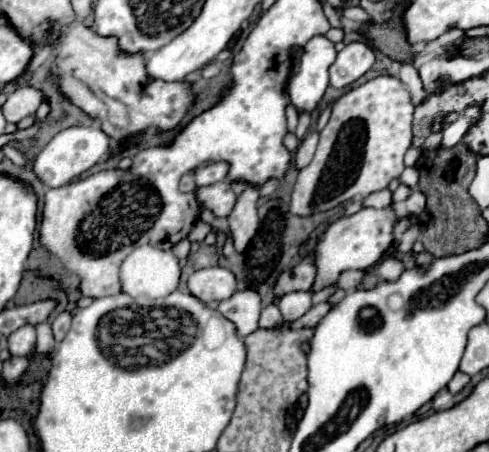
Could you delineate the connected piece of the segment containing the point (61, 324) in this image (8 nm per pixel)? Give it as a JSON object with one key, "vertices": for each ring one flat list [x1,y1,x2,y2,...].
{"vertices":[[68,311,60,313,60,315,52,321,52,329,54,329,54,339,56,339,56,341,62,341,62,339,64,339,64,335,66,335,68,329,70,329,70,321,72,321,72,315,70,315]]}

